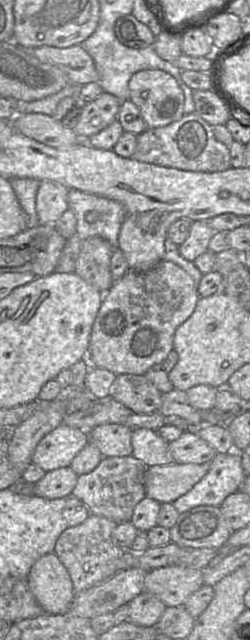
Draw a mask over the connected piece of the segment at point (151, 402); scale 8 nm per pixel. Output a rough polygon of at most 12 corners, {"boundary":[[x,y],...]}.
{"boundary":[[117,375],[109,395],[133,413],[159,412],[144,375]]}

